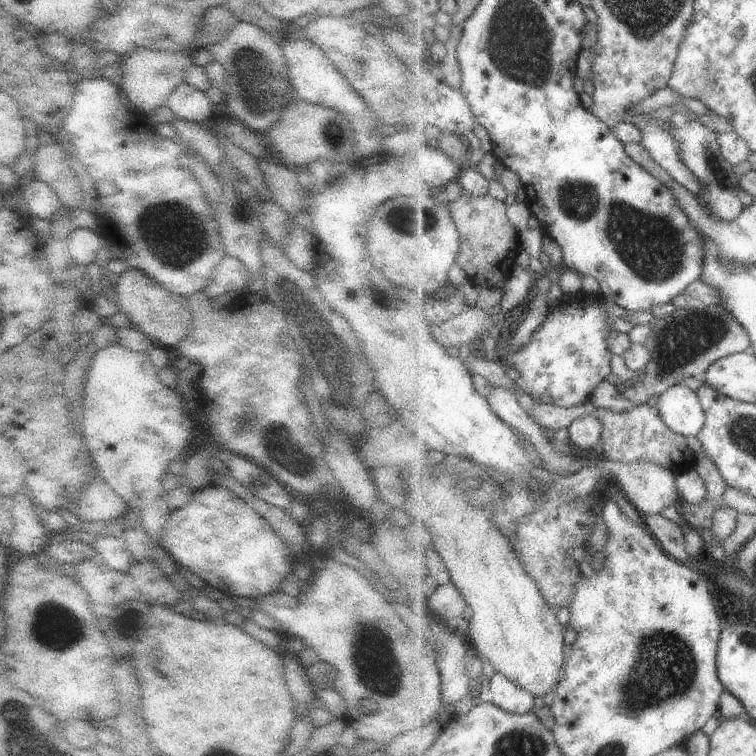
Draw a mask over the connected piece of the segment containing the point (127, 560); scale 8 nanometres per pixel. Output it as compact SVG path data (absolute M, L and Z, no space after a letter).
M100 535L98 540L90 542L104 562L120 572L128 572L135 563L132 553L128 550L124 538L119 536Z

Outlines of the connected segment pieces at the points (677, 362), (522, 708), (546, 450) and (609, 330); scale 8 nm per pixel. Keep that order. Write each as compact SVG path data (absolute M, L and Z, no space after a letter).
M716 303L701 309L677 308L672 315L656 315L652 322L647 323L653 330L645 342L651 352L651 361L647 364L647 369L636 372L639 376L636 385L626 391L620 387L621 395L633 400L637 405L646 404L650 398L659 397L682 380L704 374L717 360L750 350L750 333L740 322L734 322L734 318L726 307Z
M504 673L491 675L490 688L483 690L479 701L482 703L494 703L511 713L528 714L536 708L536 695L524 687L518 686Z
M493 385L488 400L502 420L524 434L535 445L544 462L548 464L550 471L557 470L556 475L558 475L561 474L561 471L567 470L567 476L573 475L569 474L569 470L574 472L574 460L577 458L566 456L554 448L551 434L543 426L540 426L533 416L530 416L528 410L522 407L522 404L518 402L519 395L509 388Z
M583 290L579 293L581 298L577 300L577 304L575 302L566 304L563 308L557 308L560 305L559 302L558 305L550 310L547 319L525 347L516 351L516 353L505 353L504 362L506 364L514 364L521 374L517 380L517 388L532 396L537 403L542 402L566 408L576 407L588 402L596 388L613 373L613 352L609 348L607 340L616 330L608 322L608 316L612 315L600 306L600 299L605 296L602 293L589 295Z

